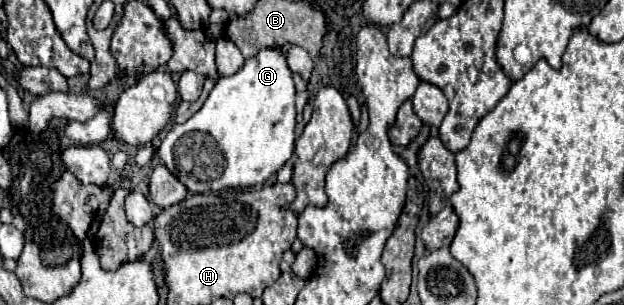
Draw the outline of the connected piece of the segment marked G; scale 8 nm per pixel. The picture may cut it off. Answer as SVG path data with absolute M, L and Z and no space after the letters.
M265 48L233 76L221 76L209 98L187 122L175 124L157 156L195 194L263 184L295 148L295 86L285 54Z

